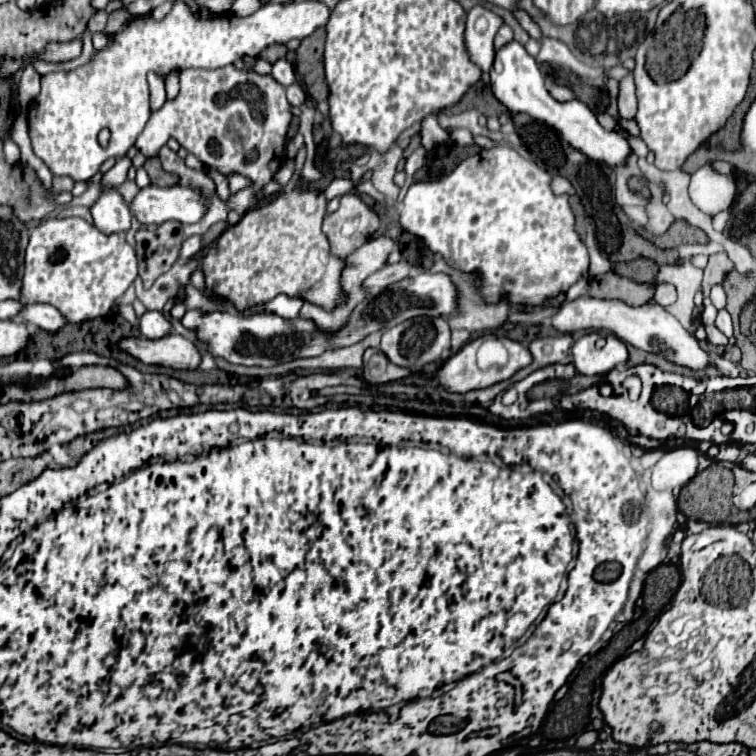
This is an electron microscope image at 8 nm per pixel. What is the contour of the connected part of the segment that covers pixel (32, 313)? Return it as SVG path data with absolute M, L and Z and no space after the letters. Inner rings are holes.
M24 304L24 310L18 314L18 320L24 320L26 324L38 326L48 332L56 332L66 324L66 318L54 310L50 304Z

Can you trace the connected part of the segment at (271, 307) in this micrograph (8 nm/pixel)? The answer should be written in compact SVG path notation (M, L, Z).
M280 294L280 296L276 296L272 302L260 306L258 310L274 312L274 314L278 314L278 316L282 316L282 318L296 318L298 312L300 312L300 308L302 308L302 298L290 298L290 296Z

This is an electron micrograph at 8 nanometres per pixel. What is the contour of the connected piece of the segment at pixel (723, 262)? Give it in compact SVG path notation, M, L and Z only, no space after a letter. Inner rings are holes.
M720 252L720 254L714 254L708 258L708 266L704 270L704 278L702 278L702 294L708 296L710 294L710 288L714 284L722 284L724 278L734 270L734 264L730 262L730 258Z

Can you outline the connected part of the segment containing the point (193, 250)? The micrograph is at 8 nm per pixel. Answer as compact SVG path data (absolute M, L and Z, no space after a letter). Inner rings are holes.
M190 236L184 240L180 256L182 258L194 258L200 250L202 250L202 236Z

